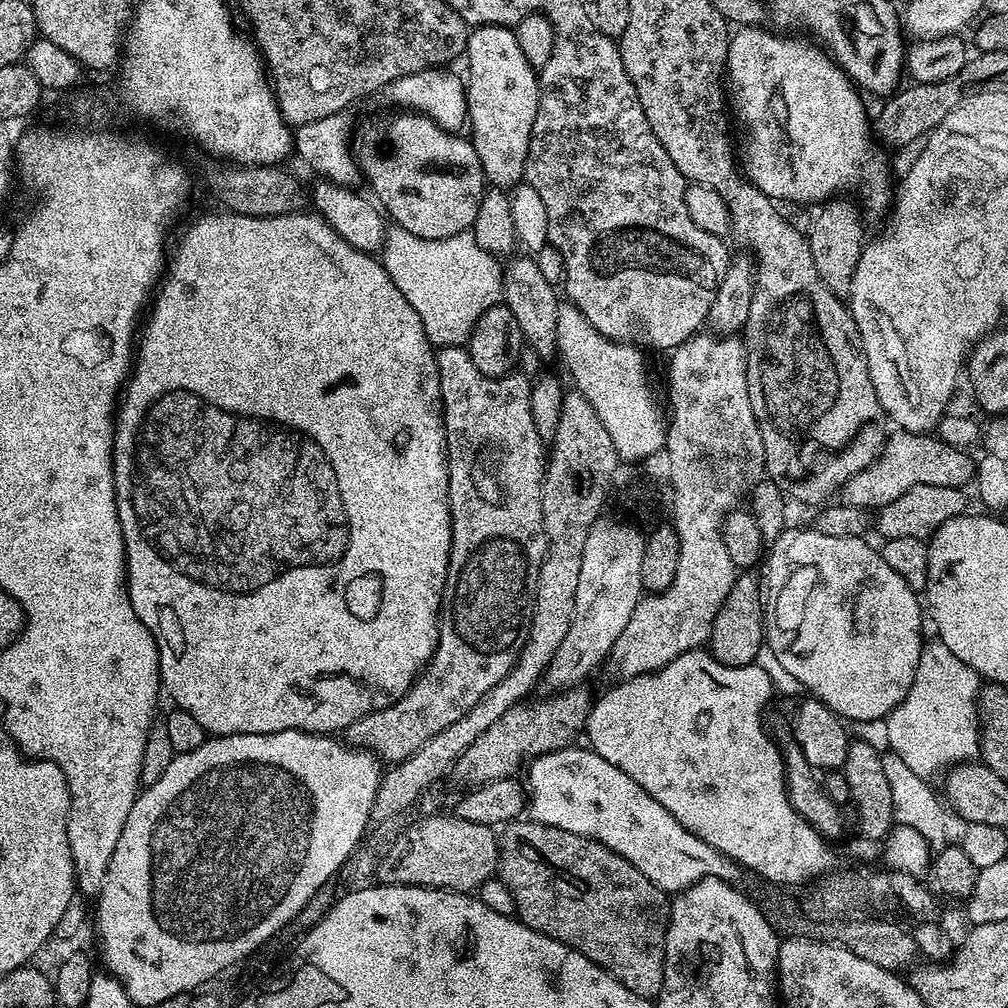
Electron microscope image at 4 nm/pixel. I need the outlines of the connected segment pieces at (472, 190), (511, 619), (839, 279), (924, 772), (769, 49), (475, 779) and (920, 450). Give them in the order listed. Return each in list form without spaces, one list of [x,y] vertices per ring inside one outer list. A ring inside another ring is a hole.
[[[400,110],[395,114],[397,116],[389,120],[376,120],[366,125],[364,133],[361,136],[359,133],[354,144],[358,172],[363,179],[364,176],[368,179],[373,192],[371,195],[395,227],[418,238],[450,238],[459,232],[469,231],[478,218],[478,206],[486,191],[482,162],[478,162],[471,139],[467,135],[440,128],[429,116],[421,116],[411,110]]]
[[[467,347],[442,348],[436,352],[436,365],[438,366],[438,382],[440,383],[440,400],[444,404],[444,445],[448,448],[448,509],[452,515],[452,545],[450,546],[450,558],[448,559],[448,573],[444,583],[444,597],[440,603],[440,623],[436,625],[438,638],[432,657],[428,660],[428,667],[421,671],[413,682],[412,688],[398,702],[388,704],[384,708],[374,710],[358,722],[350,722],[342,733],[344,743],[351,744],[357,750],[367,750],[375,754],[381,761],[389,765],[402,762],[414,754],[434,734],[446,730],[453,722],[458,722],[490,686],[498,686],[502,678],[514,666],[518,654],[524,645],[524,639],[528,633],[528,620],[532,617],[532,599],[536,593],[538,582],[538,570],[544,561],[544,552],[548,549],[548,543],[544,537],[544,523],[542,522],[542,486],[544,469],[546,467],[546,444],[538,438],[538,430],[534,430],[534,418],[530,418],[530,390],[532,389],[529,377],[519,376],[519,371],[513,370],[507,376],[487,376],[474,366],[474,362],[468,357]]]
[[[832,198],[819,205],[820,213],[806,228],[810,254],[814,254],[814,266],[818,270],[820,280],[830,291],[841,298],[847,297],[852,285],[852,269],[858,266],[860,250],[866,243],[864,224],[860,221],[862,212],[855,203],[844,200],[848,198]]]
[[[939,638],[931,639],[921,645],[914,681],[906,698],[885,719],[890,750],[898,754],[913,772],[927,780],[979,755],[976,700],[982,686],[978,672]]]
[[[744,26],[737,32],[740,33],[737,36],[735,33],[728,41],[726,96],[730,101],[735,127],[736,124],[740,127],[738,160],[743,175],[758,190],[777,202],[824,202],[837,194],[847,193],[844,192],[847,188],[857,188],[863,211],[867,215],[869,212],[872,216],[883,217],[893,203],[894,184],[888,181],[887,162],[876,160],[870,112],[868,116],[864,109],[865,97],[858,91],[857,85],[853,84],[851,78],[823,48],[807,39],[791,40],[788,37],[791,35],[777,34],[759,26]]]
[[[573,686],[553,691],[545,700],[529,699],[523,704],[516,704],[486,734],[478,734],[478,739],[470,745],[470,750],[456,759],[454,776],[464,786],[475,786],[495,779],[515,777],[516,771],[542,754],[550,754],[559,748],[569,747],[576,735],[585,731],[588,723],[588,711],[594,703],[593,693],[588,693],[584,686]]]
[[[896,430],[885,439],[878,459],[859,470],[845,482],[838,493],[839,503],[865,510],[878,510],[894,498],[900,498],[914,486],[946,486],[964,488],[973,479],[974,460],[963,448],[955,448],[939,439],[936,434],[917,434]]]

